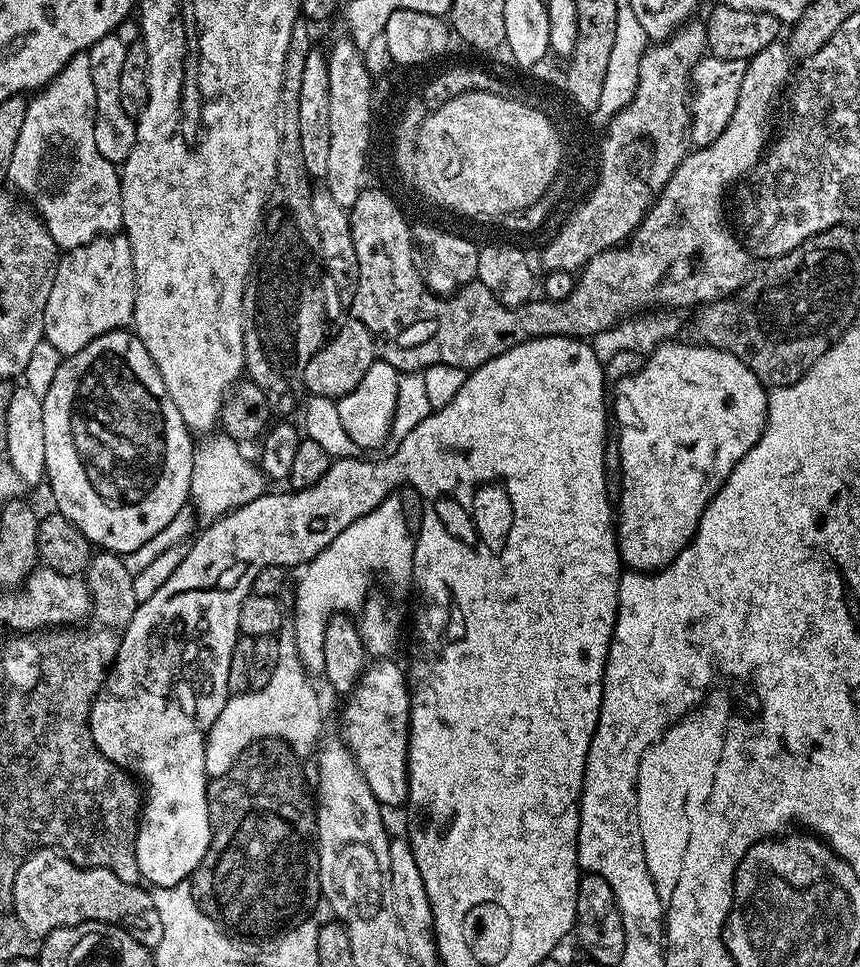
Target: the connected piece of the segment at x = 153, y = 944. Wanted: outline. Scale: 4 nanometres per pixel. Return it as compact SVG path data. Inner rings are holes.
M41 848L31 852L14 878L12 893L20 925L37 938L49 936L59 928L98 922L118 925L138 938L142 946L153 950L162 942L162 918L147 887L122 882L105 868L80 868L59 850Z

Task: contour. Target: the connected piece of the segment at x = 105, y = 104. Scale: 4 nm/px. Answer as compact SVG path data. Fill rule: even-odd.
M120 34L103 36L94 46L87 51L90 58L90 74L94 78L94 96L96 98L96 117L94 118L94 143L98 146L98 154L106 158L110 163L117 166L123 165L124 159L134 150L136 141L136 120L130 114L126 114L125 107L122 106L121 75L122 62L126 58L128 44L120 37Z

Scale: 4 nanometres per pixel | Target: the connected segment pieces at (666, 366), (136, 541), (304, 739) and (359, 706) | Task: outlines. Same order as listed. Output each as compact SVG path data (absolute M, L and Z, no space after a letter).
M661 342L655 349L647 353L640 369L617 380L614 384L616 393L613 396L611 393L610 396L614 424L615 427L616 424L620 427L618 443L621 452L621 492L614 504L616 538L620 541L620 559L623 567L634 572L659 572L660 569L672 563L672 559L696 537L696 531L706 506L716 497L718 490L726 482L726 478L730 478L734 466L738 466L738 462L743 456L747 452L751 452L752 447L758 442L758 438L762 438L768 417L769 389L754 374L754 370L750 370L750 366L746 366L746 362L734 358L734 354L723 352L717 348L709 348L700 342L695 342L696 344L668 343Z
M117 330L107 332L94 342L90 342L78 354L61 359L58 370L54 374L54 382L50 382L50 390L43 396L44 429L46 430L46 484L52 487L52 500L55 511L61 512L97 549L106 552L125 554L136 550L144 542L150 542L154 534L169 525L174 516L189 503L190 482L192 481L192 453L194 436L189 432L178 406L174 406L174 398L166 390L166 382L162 382L162 374L158 374L158 366L150 358L146 346L136 337L135 331Z
M285 622L280 627L278 639L280 658L274 669L276 708L272 712L272 706L268 706L270 702L264 702L264 694L260 694L260 688L252 688L250 698L229 695L227 702L222 706L222 714L214 718L214 726L210 726L204 743L206 770L209 777L215 778L226 774L226 770L232 763L232 757L236 756L236 753L239 753L249 740L255 740L257 736L270 736L282 742L290 742L302 752L317 751L322 739L320 731L324 728L324 716L320 713L320 700L316 697L315 686L312 685L313 677L299 660L292 623Z
M380 658L375 662L369 663L365 667L360 679L356 681L355 686L352 687L351 692L347 693L344 704L344 733L342 739L345 745L352 752L354 762L358 766L358 770L362 774L362 778L366 778L366 786L370 786L370 794L374 794L374 798L385 809L396 808L407 805L408 803L408 727L410 726L410 694L408 693L408 678L403 667L400 668L395 664L395 659Z

